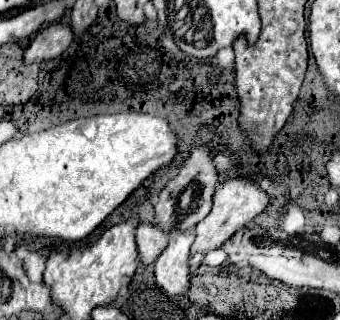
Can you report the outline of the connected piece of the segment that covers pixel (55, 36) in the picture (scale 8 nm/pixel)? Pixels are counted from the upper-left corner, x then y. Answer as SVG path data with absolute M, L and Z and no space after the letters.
M60 21L50 23L46 29L38 31L38 35L32 39L30 47L24 53L24 59L28 63L54 59L70 47L72 39L74 39L74 33L70 23L60 23Z

